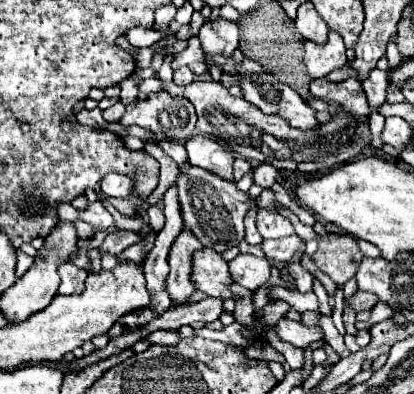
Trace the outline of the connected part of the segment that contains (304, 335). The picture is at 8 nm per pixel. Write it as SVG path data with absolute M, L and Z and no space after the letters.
M288 319L278 321L276 333L278 333L278 337L282 337L284 341L288 341L296 347L306 347L308 343L320 341L324 337L320 327L304 327L298 321L288 321Z

